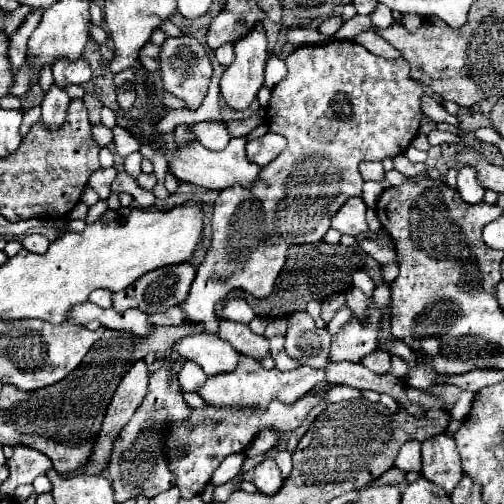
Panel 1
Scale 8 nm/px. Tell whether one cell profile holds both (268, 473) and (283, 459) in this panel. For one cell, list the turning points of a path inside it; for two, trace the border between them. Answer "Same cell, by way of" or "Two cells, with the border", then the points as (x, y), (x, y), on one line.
Two cells, with the border (274, 458), (278, 465), (278, 468), (280, 469), (280, 474), (282, 475), (284, 482)

